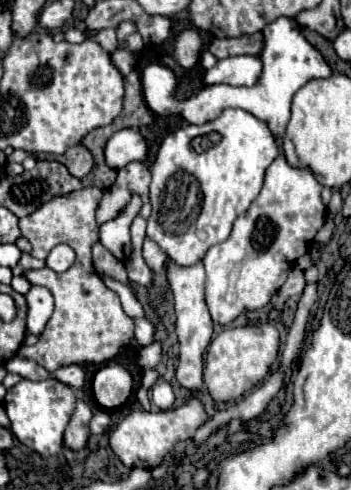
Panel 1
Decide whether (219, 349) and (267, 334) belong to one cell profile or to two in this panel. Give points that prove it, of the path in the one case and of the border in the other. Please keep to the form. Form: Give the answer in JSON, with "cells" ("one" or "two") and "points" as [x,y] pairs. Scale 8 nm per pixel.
{"cells":"one","points":[[217,346],[225,337],[248,338]]}

